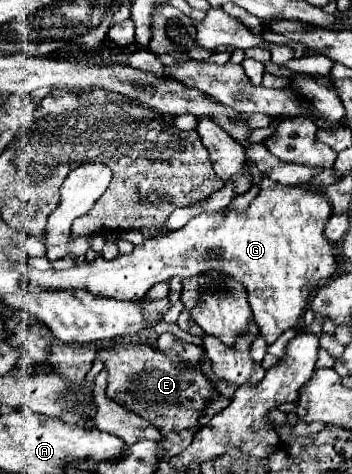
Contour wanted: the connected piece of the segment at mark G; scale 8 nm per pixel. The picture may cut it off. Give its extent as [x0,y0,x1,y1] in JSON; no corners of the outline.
[16,184,336,346]

